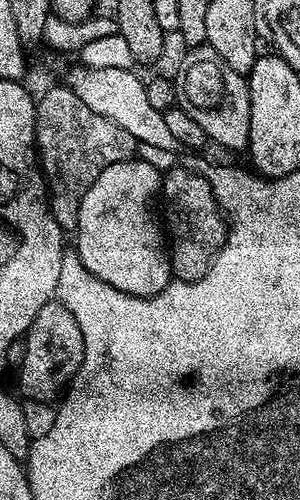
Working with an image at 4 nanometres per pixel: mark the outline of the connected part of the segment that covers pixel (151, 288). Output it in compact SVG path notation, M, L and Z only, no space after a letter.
M133 157L131 159L123 159L120 163L110 165L105 171L100 174L94 181L94 185L90 185L90 189L82 197L80 202L80 212L78 213L78 221L74 228L76 234L76 244L74 250L77 257L82 261L82 265L86 265L86 269L94 277L98 277L102 282L110 285L114 289L118 289L127 295L138 295L147 297L158 294L162 289L166 289L168 283L173 282L174 276L172 274L172 260L170 258L169 248L164 247L164 235L160 232L160 223L156 220L156 194L161 194L162 191L162 171L159 171L152 163L147 163L141 157Z

